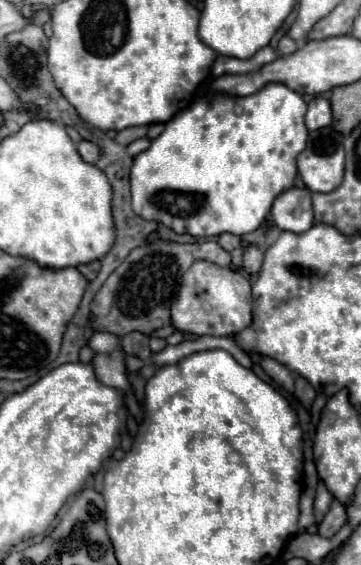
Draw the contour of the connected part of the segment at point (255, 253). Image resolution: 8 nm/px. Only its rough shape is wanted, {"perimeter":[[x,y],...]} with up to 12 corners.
{"perimeter":[[256,245],[244,253],[244,271],[256,275],[262,267],[264,253]]}

